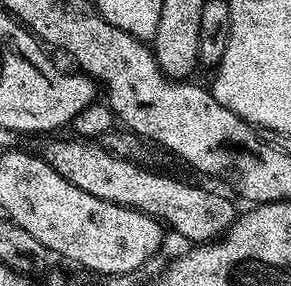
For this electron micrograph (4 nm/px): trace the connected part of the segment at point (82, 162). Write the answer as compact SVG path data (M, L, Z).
M60 137L49 138L52 140L38 151L50 169L66 177L66 181L78 185L78 189L90 193L90 197L102 197L102 201L133 207L159 219L169 232L177 231L182 238L189 239L189 244L199 245L219 239L238 218L235 205L226 196L219 195L208 187L195 187L192 183L183 183L170 175L147 171L146 168L139 167L142 166L139 162L116 156L103 145L82 137L56 138Z

